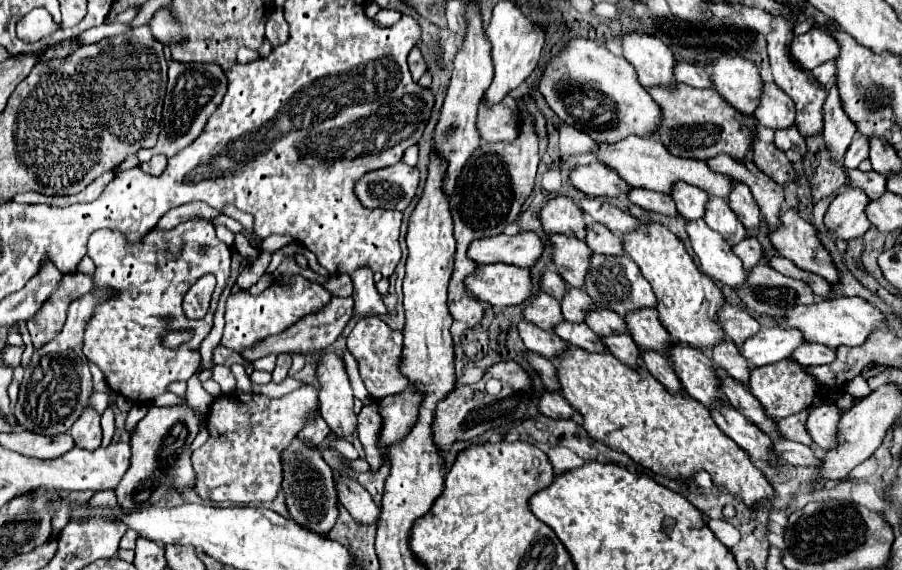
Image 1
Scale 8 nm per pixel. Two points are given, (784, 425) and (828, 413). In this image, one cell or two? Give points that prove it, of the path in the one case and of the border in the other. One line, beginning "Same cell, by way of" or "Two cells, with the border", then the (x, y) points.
Two cells, with the border (810, 409), (809, 417), (806, 417), (806, 431), (810, 434), (810, 439), (813, 439), (814, 445)

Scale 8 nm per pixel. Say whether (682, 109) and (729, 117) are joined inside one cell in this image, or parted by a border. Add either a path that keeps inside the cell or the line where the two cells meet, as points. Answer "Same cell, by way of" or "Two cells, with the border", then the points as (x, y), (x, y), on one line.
Same cell, by way of (705, 111)

